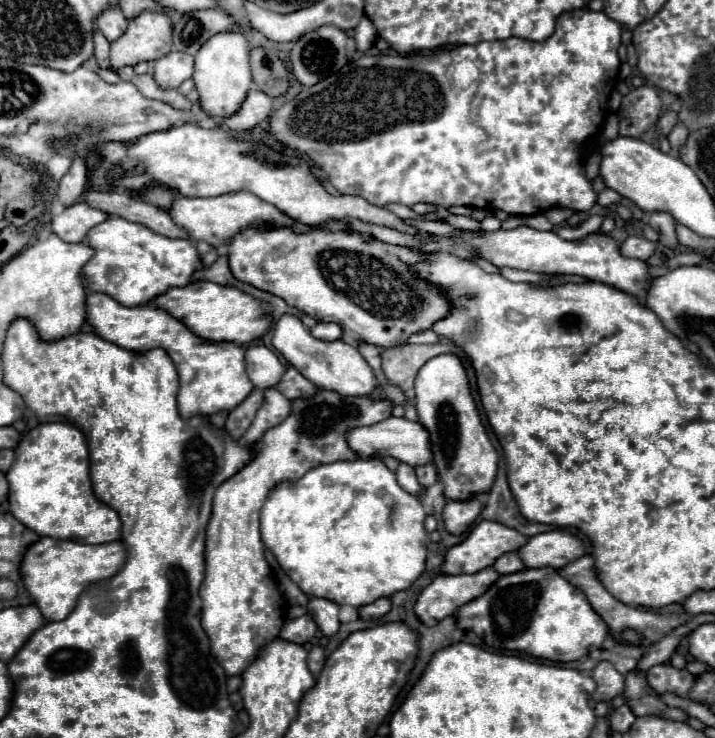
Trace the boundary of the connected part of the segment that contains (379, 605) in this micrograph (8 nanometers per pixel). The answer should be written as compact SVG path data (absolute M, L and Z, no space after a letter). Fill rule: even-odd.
M382 597L382 599L374 601L374 603L368 603L368 605L358 607L358 615L360 615L360 619L364 619L364 621L370 621L370 619L380 619L382 615L386 615L386 613L390 611L390 607L392 607L390 599Z

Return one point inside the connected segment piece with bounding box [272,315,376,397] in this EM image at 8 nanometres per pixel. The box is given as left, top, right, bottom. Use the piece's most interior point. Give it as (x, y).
(337, 366)

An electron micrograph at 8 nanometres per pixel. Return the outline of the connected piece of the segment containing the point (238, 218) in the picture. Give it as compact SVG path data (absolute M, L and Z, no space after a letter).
M246 191L224 193L216 197L176 197L168 209L168 215L190 235L190 239L206 241L208 245L228 245L230 237L234 237L234 233L238 233L238 229L244 229L246 225L292 225L296 231L312 229L308 225L292 221L272 205Z

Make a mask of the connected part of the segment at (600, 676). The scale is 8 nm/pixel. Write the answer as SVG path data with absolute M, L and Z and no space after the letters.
M600 661L592 671L592 677L598 685L592 695L594 701L610 701L624 691L624 677L608 661Z

